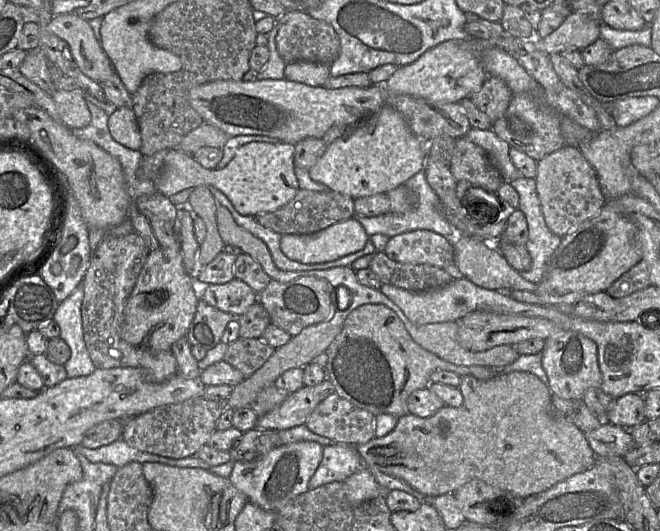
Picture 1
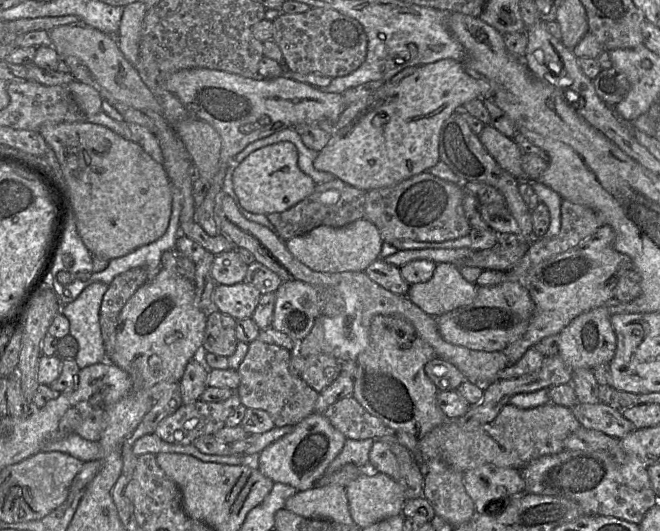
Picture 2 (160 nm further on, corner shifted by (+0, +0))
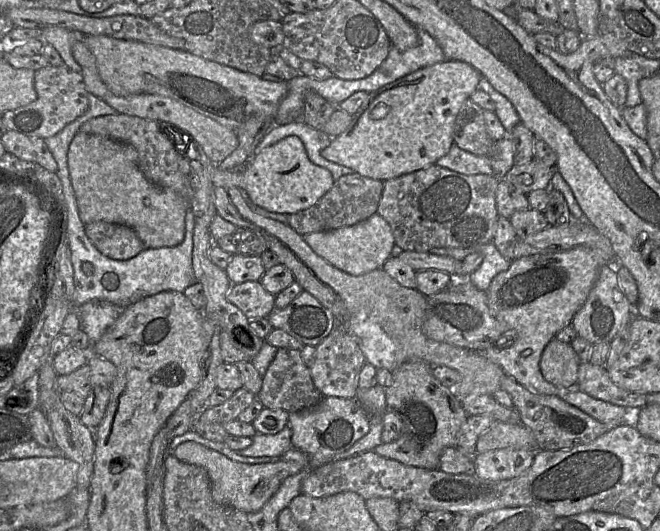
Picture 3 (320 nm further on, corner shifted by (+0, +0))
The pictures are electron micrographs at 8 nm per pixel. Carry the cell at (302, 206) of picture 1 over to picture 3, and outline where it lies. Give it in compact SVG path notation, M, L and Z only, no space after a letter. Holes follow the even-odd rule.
M344 175L334 181L332 188L314 205L288 216L287 225L300 235L324 232L352 226L376 214L384 182L361 176Z

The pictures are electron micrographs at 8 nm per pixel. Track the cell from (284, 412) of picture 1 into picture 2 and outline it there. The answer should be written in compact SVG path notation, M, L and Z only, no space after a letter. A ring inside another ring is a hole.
M341 361L341 364L340 375L329 386L319 392L314 412L323 413L329 405L342 398L352 396L355 362Z

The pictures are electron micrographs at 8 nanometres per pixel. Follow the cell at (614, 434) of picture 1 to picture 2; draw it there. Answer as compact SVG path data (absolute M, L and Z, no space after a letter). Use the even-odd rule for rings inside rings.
M577 402L571 409L582 427L600 431L619 440L635 429L632 423L622 415L620 409L604 403Z

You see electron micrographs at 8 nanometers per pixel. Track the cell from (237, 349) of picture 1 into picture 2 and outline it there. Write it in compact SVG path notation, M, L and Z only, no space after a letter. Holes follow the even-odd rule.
M258 339L248 344L248 351L236 370L239 385L236 393L241 405L248 409L266 411L275 427L295 425L314 412L319 393L312 389L300 376L289 372L292 353L280 346L267 344Z

